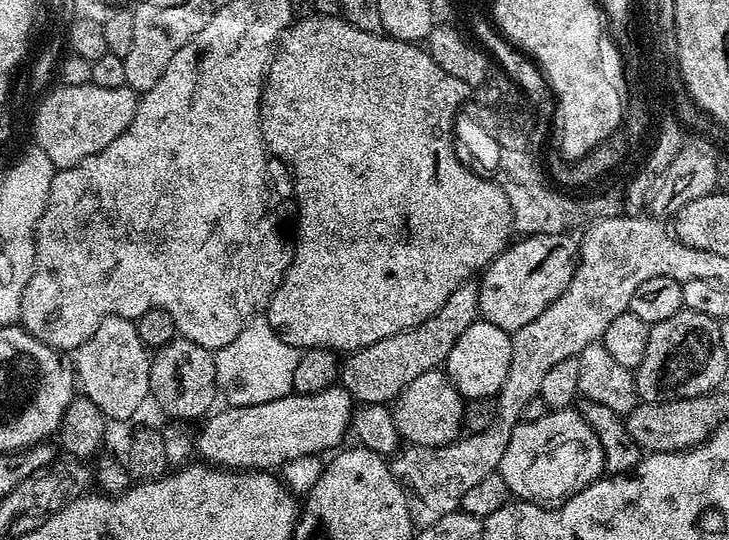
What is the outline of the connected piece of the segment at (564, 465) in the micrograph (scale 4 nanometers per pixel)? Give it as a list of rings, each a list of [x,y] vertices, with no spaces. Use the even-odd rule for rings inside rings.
[[[562,408],[548,410],[543,414],[545,416],[540,416],[537,420],[525,419],[517,424],[510,434],[510,442],[506,442],[506,454],[502,454],[498,471],[506,482],[509,493],[516,500],[525,500],[528,504],[559,506],[605,475],[604,450],[598,434],[581,418],[579,411]]]

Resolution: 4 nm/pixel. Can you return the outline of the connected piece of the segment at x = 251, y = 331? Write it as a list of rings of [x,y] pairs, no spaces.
[[[267,315],[253,316],[248,325],[226,346],[215,349],[212,361],[216,367],[216,387],[219,395],[228,399],[229,405],[258,406],[262,402],[274,402],[292,392],[294,370],[298,370],[300,352],[294,346],[282,342],[270,326]]]

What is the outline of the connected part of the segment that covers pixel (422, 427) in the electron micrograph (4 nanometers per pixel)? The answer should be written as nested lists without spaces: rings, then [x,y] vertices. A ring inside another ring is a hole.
[[[443,371],[422,374],[402,394],[396,397],[392,417],[400,431],[401,441],[409,445],[421,444],[427,448],[437,448],[459,440],[465,427],[466,401]]]

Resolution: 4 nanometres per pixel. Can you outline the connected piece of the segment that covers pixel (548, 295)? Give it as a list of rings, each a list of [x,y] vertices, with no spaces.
[[[562,232],[525,235],[509,243],[501,256],[495,256],[478,280],[477,306],[483,320],[509,334],[526,326],[526,322],[534,322],[534,318],[538,318],[538,314],[542,314],[550,302],[562,295],[572,281],[578,259],[578,244],[571,238],[571,235]]]

